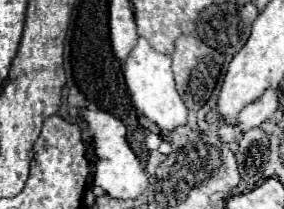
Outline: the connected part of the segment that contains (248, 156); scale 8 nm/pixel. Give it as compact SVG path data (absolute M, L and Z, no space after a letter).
M250 129L240 139L240 147L236 153L240 177L246 169L264 169L268 163L268 135L262 129Z

